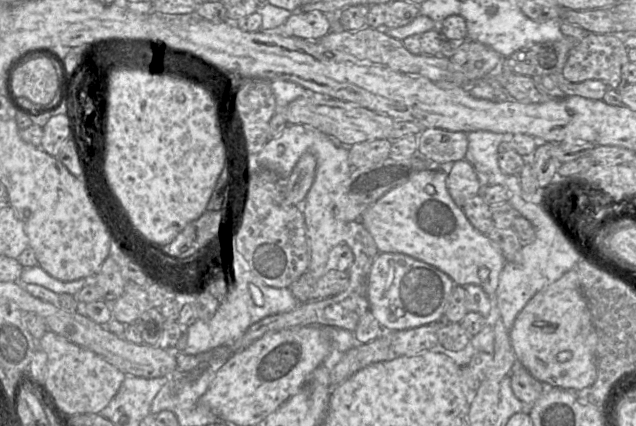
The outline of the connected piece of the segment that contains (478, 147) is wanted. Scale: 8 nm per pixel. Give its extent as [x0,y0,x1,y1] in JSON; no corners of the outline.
[465,131,526,211]

